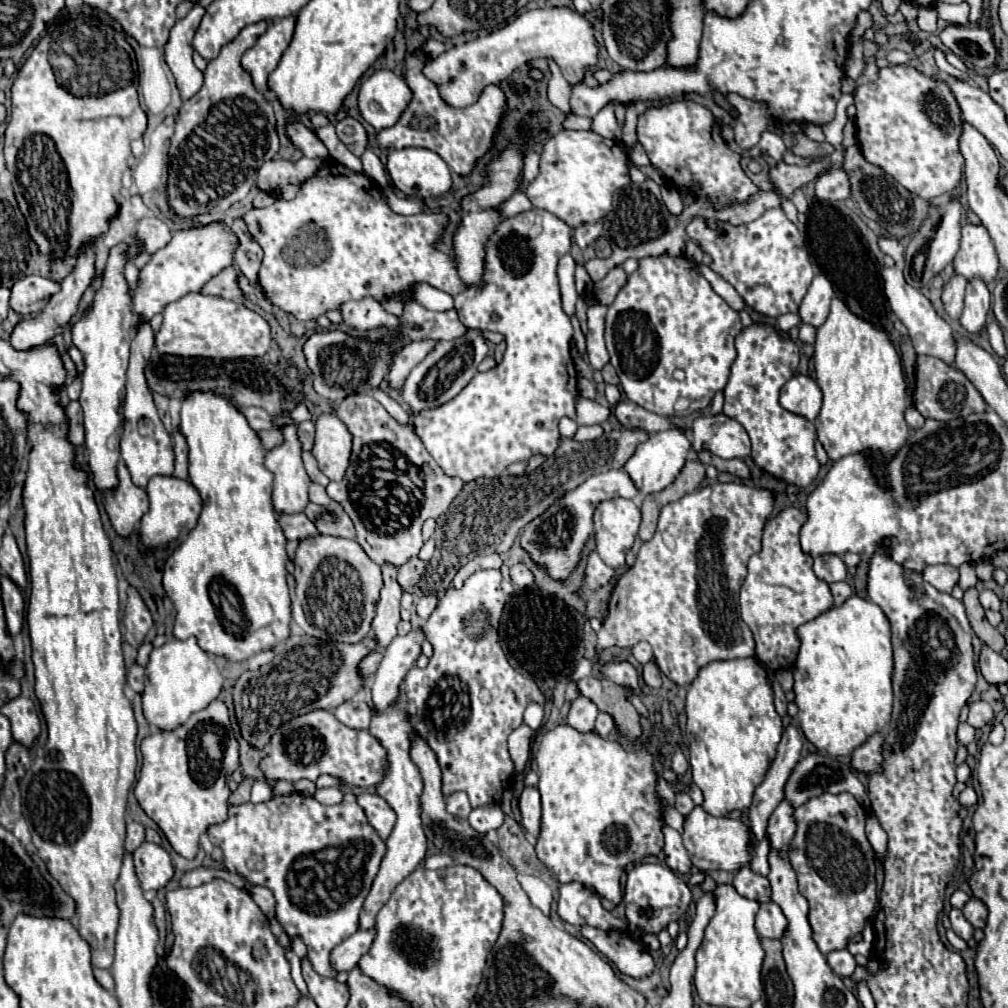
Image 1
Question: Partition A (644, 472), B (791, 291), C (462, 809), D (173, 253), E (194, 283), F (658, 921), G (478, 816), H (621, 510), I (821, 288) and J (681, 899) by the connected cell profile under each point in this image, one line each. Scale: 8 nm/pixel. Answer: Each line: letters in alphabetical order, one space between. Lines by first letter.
A
B
C
D E
F J
G
H
I

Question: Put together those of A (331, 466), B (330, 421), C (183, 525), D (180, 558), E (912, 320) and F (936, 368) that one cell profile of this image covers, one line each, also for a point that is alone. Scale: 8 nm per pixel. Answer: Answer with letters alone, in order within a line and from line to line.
A B
C
D
E
F

